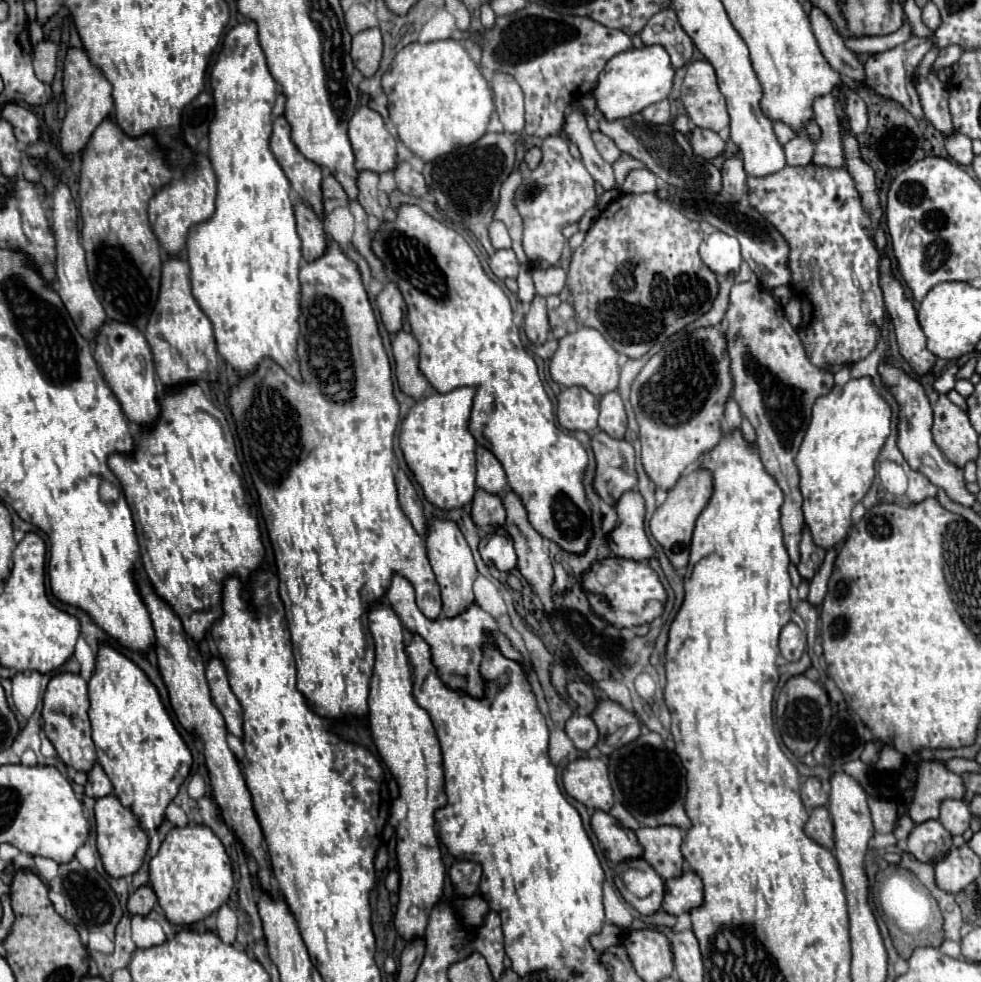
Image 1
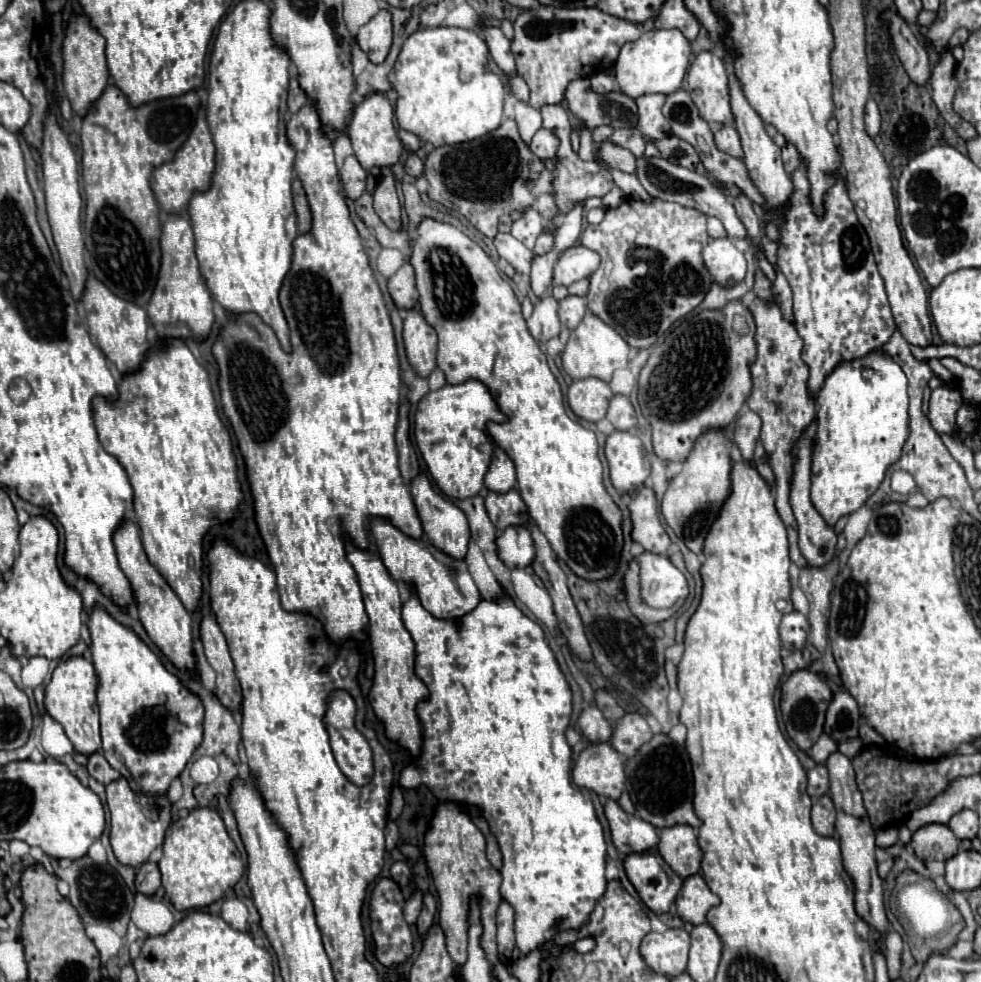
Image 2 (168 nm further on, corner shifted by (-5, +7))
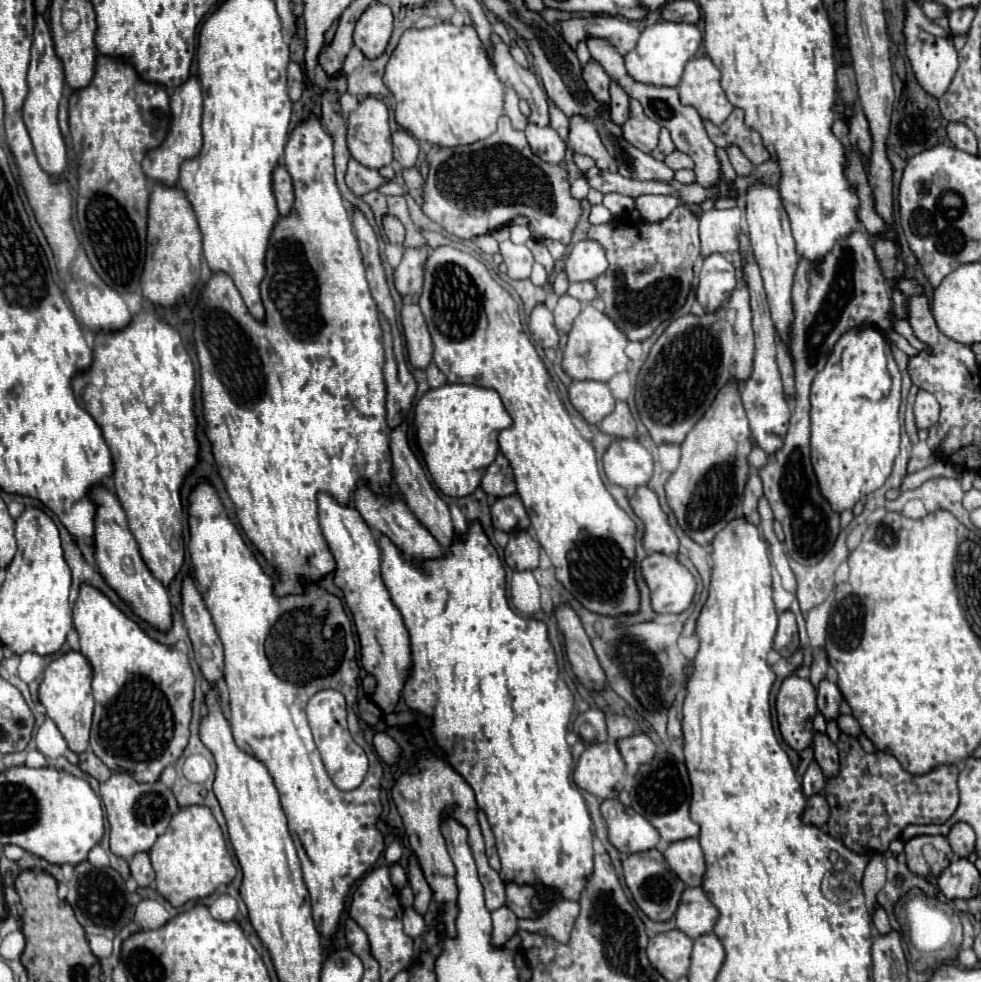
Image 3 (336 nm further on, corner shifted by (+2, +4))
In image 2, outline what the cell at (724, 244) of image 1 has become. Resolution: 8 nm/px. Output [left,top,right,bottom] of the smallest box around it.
[704,238,746,286]

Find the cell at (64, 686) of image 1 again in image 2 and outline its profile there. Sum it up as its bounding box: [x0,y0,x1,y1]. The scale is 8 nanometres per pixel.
[44,656,102,756]

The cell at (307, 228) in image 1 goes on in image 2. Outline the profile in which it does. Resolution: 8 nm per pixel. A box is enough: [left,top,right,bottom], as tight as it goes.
[292,180,312,234]

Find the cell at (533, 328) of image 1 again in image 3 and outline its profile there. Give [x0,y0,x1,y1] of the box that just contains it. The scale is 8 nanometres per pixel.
[529,305,559,349]

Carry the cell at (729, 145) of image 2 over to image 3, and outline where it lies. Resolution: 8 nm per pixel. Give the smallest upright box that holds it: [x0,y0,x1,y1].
[727,147,753,177]

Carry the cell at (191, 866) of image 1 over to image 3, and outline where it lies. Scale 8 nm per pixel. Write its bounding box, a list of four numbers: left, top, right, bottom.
[149,805,237,907]

